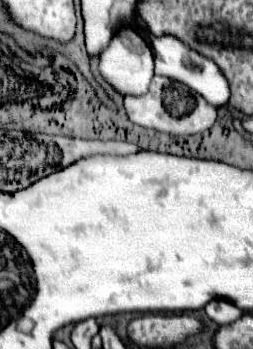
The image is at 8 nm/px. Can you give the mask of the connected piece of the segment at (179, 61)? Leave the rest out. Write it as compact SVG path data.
M147 37L147 43L151 47L153 53L153 61L155 61L155 75L161 77L169 77L173 81L185 83L189 89L193 89L195 93L199 93L207 103L211 103L213 107L223 107L229 101L229 87L227 87L227 79L225 75L219 71L219 67L215 67L215 63L211 63L211 59L203 59L203 55L199 55L197 51L191 51L187 45L183 45L179 39L175 37Z

